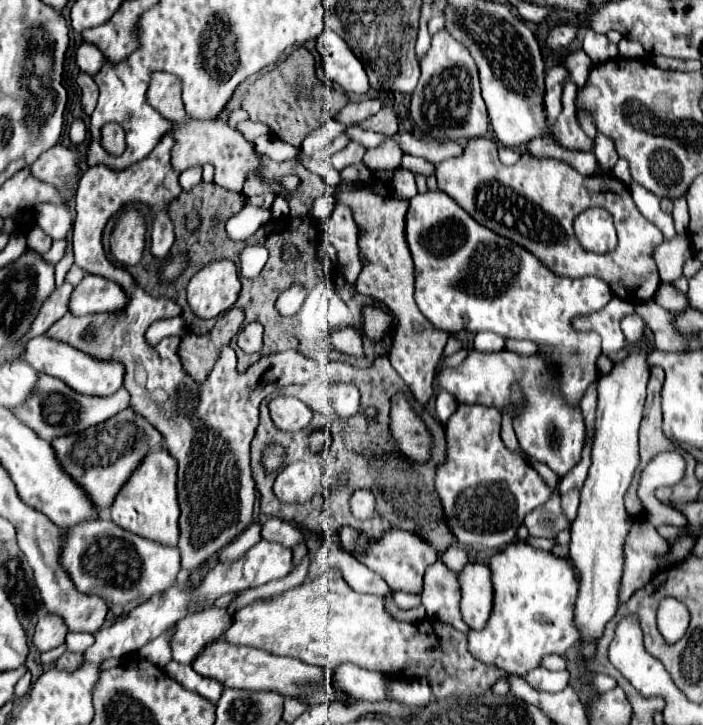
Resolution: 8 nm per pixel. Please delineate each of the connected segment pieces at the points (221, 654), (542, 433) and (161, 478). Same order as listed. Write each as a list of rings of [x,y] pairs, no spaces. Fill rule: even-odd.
[[[222,641],[222,645],[214,645],[214,649],[206,649],[206,653],[202,653],[198,661],[194,661],[192,669],[202,677],[216,679],[222,687],[248,689],[248,691],[276,691],[284,697],[296,697],[306,705],[320,705],[330,701],[336,701],[342,705],[356,703],[356,699],[352,699],[348,693],[342,693],[330,681],[330,671],[324,667],[308,665],[290,657],[278,657],[266,651],[236,647],[236,645],[230,645],[228,641]]]
[[[472,349],[460,367],[442,365],[438,383],[440,389],[454,393],[460,403],[484,405],[494,407],[500,413],[510,413],[512,427],[526,455],[546,463],[554,473],[564,477],[580,461],[586,441],[586,425],[582,409],[566,403],[562,393],[558,393],[558,383],[554,377],[554,363],[542,353],[518,355],[506,349],[496,353],[480,353]],[[514,383],[518,383],[524,397],[520,405],[514,405],[510,399],[510,385]]]
[[[156,449],[134,471],[130,483],[126,483],[120,489],[118,497],[112,503],[112,521],[134,535],[176,547],[180,539],[178,517],[180,517],[180,505],[176,495],[176,461],[166,449],[162,451]]]

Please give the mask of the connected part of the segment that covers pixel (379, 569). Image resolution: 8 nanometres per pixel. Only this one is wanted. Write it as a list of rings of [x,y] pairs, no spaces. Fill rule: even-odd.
[[[342,527],[340,541],[342,541],[342,547],[350,555],[354,555],[368,569],[376,571],[390,585],[392,591],[406,591],[406,593],[420,595],[422,593],[424,571],[426,571],[426,567],[430,567],[438,559],[436,551],[426,541],[422,541],[418,535],[402,531],[402,529],[388,531],[386,537],[380,539],[380,545],[372,545],[370,539],[364,533],[358,533],[358,531],[350,529],[350,527]]]

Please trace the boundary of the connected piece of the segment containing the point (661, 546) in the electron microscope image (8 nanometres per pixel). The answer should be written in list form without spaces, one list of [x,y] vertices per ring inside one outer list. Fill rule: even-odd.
[[[634,521],[626,543],[624,543],[624,573],[620,581],[619,603],[626,603],[642,588],[659,569],[662,557],[670,551],[668,541],[664,541],[652,523]]]

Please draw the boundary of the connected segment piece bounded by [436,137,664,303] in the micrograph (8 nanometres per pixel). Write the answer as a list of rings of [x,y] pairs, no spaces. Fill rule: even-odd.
[[[476,137],[466,143],[464,153],[460,157],[452,157],[452,159],[446,159],[436,165],[436,179],[438,179],[438,189],[448,193],[480,225],[514,241],[516,245],[522,245],[526,251],[534,253],[534,257],[538,257],[540,263],[544,263],[556,275],[562,275],[562,277],[594,275],[594,277],[606,281],[610,285],[612,293],[628,303],[644,303],[644,301],[652,299],[660,287],[660,277],[658,277],[658,269],[656,269],[652,253],[664,241],[664,235],[656,225],[652,225],[650,221],[646,221],[642,217],[642,213],[634,205],[634,199],[630,197],[628,187],[610,175],[584,177],[562,159],[536,157],[536,155],[528,153],[527,166],[525,164],[525,167],[506,167],[498,159],[496,141],[492,141],[488,137]],[[592,207],[606,209],[614,219],[614,227],[618,233],[618,245],[610,253],[600,255],[590,253],[576,241],[576,233],[572,227],[574,219],[578,213],[592,209]]]

